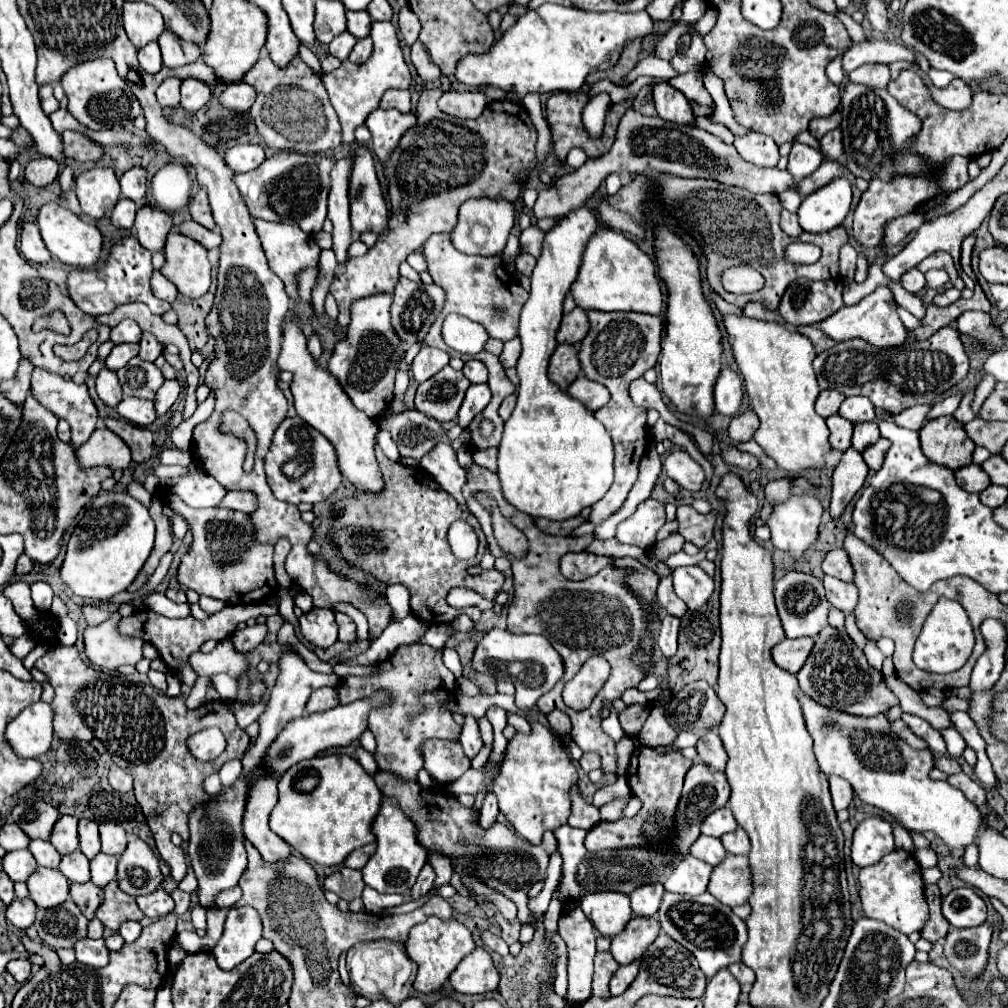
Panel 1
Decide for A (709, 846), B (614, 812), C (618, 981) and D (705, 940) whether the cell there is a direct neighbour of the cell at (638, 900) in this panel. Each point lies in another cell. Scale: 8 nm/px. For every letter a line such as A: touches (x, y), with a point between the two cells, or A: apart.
A: apart
B: apart
C: apart
D: touches (660, 902)

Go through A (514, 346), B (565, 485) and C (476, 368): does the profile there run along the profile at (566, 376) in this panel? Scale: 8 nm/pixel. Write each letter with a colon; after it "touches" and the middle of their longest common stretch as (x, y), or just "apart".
A: apart
B: touches (547, 372)
C: apart

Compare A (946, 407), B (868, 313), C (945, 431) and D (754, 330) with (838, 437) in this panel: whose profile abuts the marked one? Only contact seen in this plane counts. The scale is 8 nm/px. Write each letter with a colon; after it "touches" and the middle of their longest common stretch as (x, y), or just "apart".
A: apart
B: apart
C: apart
D: touches (829, 434)

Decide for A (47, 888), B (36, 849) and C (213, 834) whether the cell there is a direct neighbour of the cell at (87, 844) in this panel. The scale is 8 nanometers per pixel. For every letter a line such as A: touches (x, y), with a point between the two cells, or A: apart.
A: apart
B: apart
C: apart

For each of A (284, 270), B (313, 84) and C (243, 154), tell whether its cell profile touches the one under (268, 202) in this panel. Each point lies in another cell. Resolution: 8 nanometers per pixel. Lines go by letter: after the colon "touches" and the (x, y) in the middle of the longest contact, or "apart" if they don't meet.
A: touches (286, 223)
B: touches (303, 152)
C: touches (250, 170)

